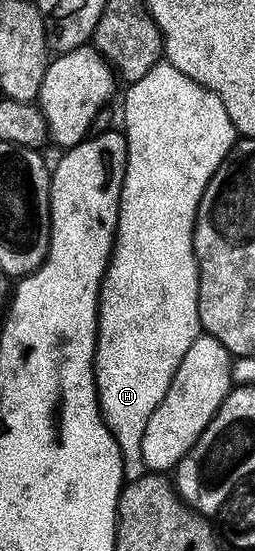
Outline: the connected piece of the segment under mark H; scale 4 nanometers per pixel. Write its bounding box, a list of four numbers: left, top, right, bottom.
[93,60,235,482]

